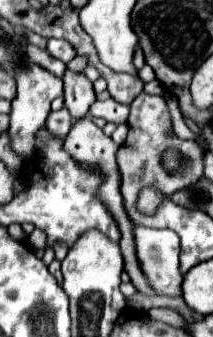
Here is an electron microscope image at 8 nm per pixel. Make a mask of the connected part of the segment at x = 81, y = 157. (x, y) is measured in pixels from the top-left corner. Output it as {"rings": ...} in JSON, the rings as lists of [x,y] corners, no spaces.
{"rings":[[[83,118],[79,120],[79,124],[73,124],[65,144],[63,144],[65,152],[87,172],[97,172],[101,176],[101,184],[95,192],[95,196],[103,202],[103,206],[109,210],[109,214],[117,220],[119,224],[119,230],[121,230],[121,240],[119,240],[119,246],[121,246],[121,254],[123,254],[123,260],[125,260],[125,272],[131,276],[131,282],[133,286],[145,294],[145,296],[157,296],[157,292],[151,288],[149,284],[149,278],[145,276],[145,272],[141,270],[141,264],[139,264],[139,258],[137,258],[137,252],[135,252],[135,236],[133,236],[133,230],[135,230],[135,224],[133,220],[129,218],[127,210],[125,210],[125,202],[123,202],[123,196],[121,196],[121,174],[119,174],[119,166],[117,166],[117,146],[113,144],[113,140],[109,136],[103,134],[101,128],[97,128],[91,118]]]}

